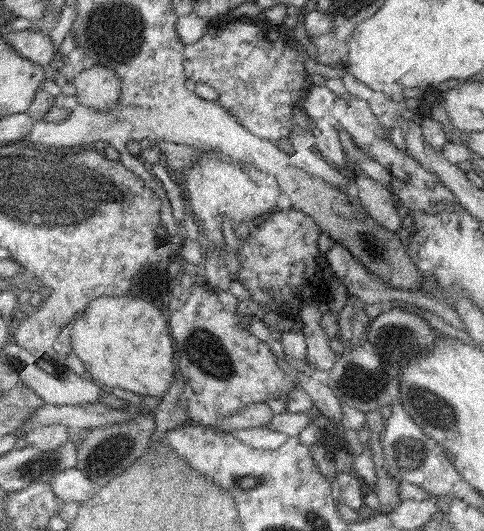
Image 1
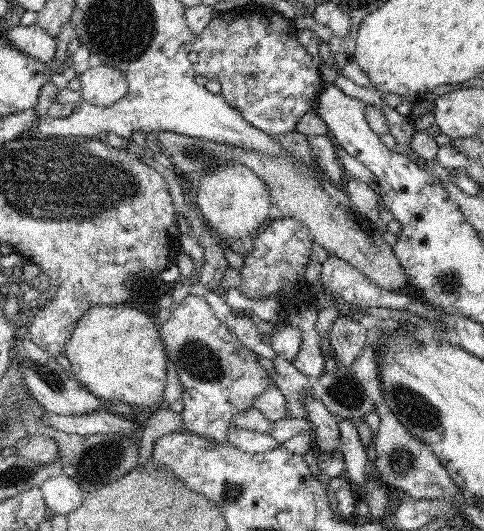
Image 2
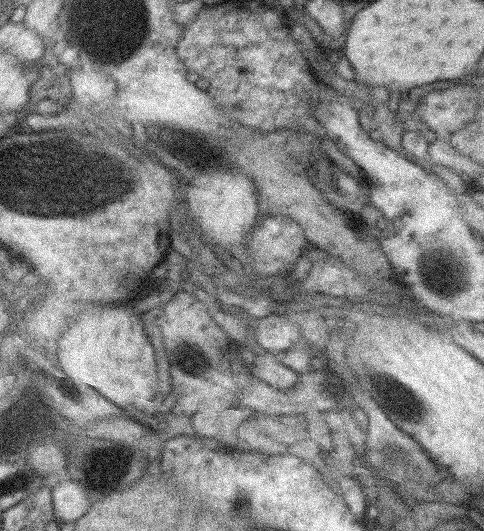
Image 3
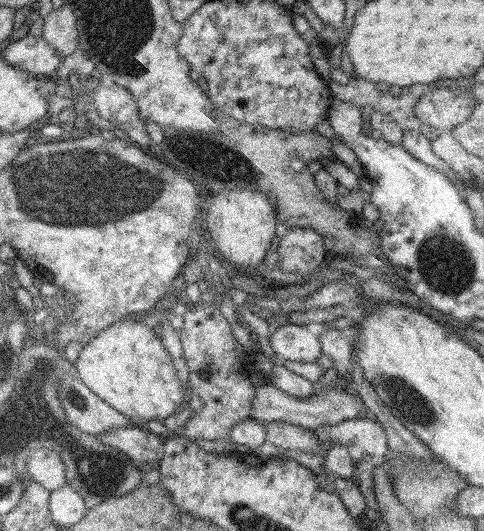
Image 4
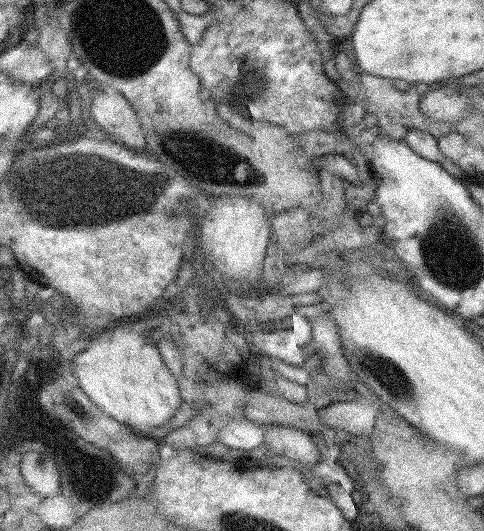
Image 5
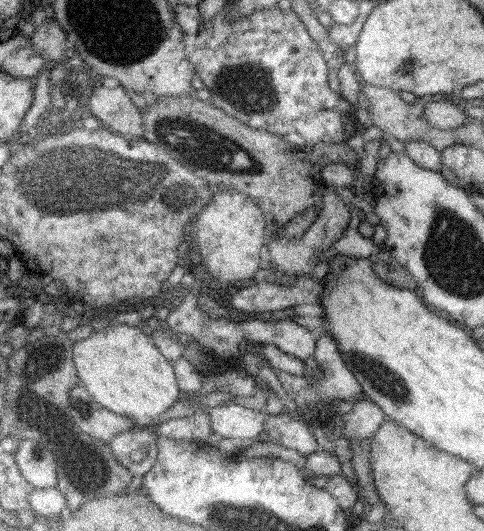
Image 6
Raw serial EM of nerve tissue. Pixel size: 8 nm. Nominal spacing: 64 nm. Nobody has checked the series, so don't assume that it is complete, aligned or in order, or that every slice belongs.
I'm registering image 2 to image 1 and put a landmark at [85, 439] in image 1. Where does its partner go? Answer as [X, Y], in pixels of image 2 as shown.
[77, 445]

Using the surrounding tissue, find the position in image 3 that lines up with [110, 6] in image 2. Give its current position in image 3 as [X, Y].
[100, 2]

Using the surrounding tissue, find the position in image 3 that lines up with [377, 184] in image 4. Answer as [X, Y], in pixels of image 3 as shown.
[376, 187]

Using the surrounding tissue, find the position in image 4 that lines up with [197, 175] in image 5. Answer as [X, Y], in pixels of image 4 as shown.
[203, 171]

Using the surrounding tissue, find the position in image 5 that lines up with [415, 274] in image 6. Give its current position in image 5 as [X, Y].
[412, 263]

